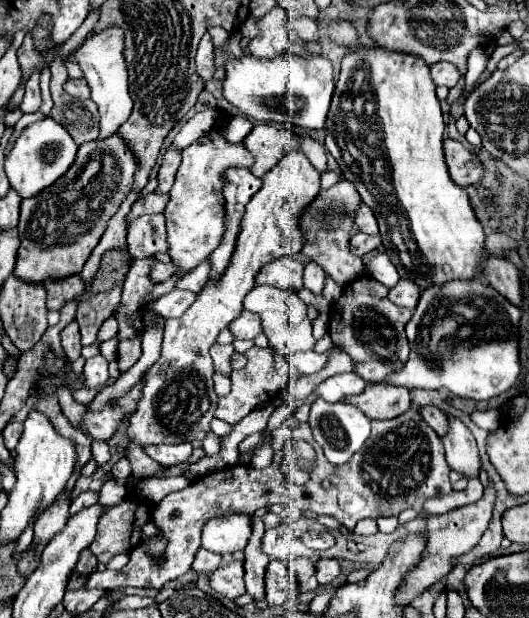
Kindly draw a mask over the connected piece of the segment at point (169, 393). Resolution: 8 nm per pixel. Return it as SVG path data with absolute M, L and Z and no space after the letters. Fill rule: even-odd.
M292 151L272 171L268 171L262 177L262 181L264 181L262 189L246 205L246 213L240 221L240 233L236 237L236 249L224 273L214 281L206 281L198 299L182 317L166 321L162 355L144 373L142 399L138 401L136 413L128 421L130 443L148 447L148 445L160 445L160 443L194 441L196 437L202 441L206 437L206 433L210 431L210 423L214 419L214 411L218 407L218 397L214 393L214 381L212 381L214 365L210 357L210 347L216 343L220 331L226 329L228 323L232 323L232 319L236 319L244 311L244 297L248 295L248 291L256 287L256 275L260 273L260 269L266 263L280 259L282 255L298 255L302 251L304 231L300 229L300 215L306 211L306 207L312 203L312 199L316 199L320 191L320 173L310 165L310 161L306 159L302 151Z

